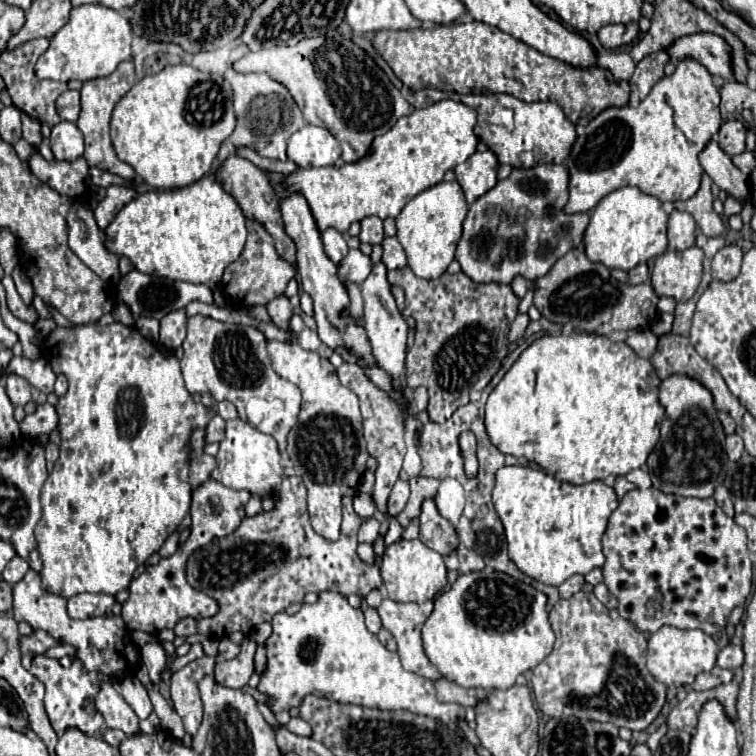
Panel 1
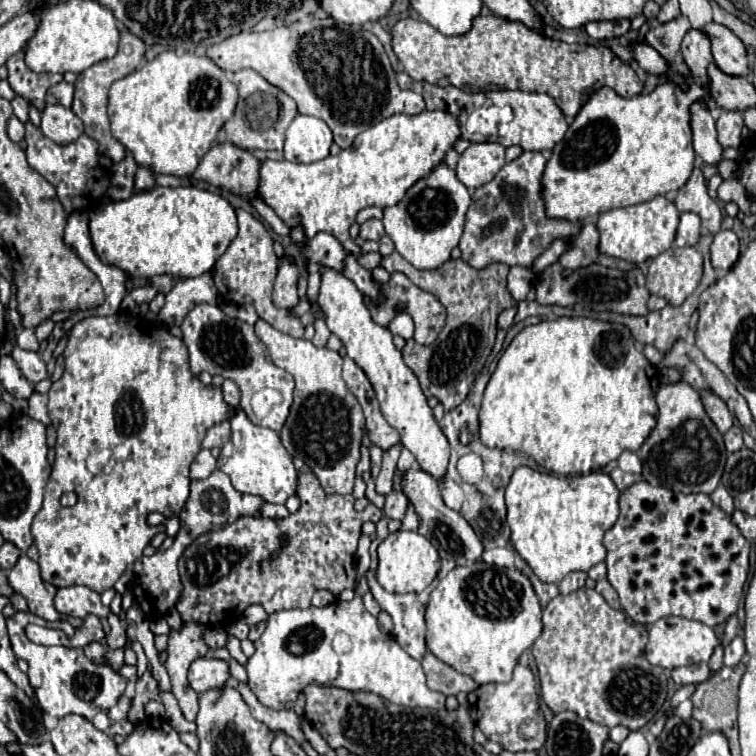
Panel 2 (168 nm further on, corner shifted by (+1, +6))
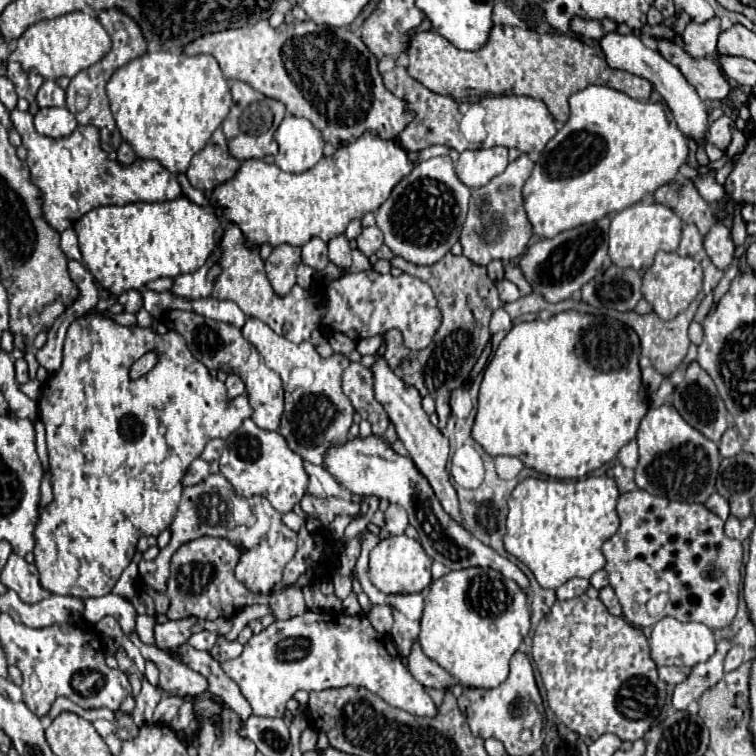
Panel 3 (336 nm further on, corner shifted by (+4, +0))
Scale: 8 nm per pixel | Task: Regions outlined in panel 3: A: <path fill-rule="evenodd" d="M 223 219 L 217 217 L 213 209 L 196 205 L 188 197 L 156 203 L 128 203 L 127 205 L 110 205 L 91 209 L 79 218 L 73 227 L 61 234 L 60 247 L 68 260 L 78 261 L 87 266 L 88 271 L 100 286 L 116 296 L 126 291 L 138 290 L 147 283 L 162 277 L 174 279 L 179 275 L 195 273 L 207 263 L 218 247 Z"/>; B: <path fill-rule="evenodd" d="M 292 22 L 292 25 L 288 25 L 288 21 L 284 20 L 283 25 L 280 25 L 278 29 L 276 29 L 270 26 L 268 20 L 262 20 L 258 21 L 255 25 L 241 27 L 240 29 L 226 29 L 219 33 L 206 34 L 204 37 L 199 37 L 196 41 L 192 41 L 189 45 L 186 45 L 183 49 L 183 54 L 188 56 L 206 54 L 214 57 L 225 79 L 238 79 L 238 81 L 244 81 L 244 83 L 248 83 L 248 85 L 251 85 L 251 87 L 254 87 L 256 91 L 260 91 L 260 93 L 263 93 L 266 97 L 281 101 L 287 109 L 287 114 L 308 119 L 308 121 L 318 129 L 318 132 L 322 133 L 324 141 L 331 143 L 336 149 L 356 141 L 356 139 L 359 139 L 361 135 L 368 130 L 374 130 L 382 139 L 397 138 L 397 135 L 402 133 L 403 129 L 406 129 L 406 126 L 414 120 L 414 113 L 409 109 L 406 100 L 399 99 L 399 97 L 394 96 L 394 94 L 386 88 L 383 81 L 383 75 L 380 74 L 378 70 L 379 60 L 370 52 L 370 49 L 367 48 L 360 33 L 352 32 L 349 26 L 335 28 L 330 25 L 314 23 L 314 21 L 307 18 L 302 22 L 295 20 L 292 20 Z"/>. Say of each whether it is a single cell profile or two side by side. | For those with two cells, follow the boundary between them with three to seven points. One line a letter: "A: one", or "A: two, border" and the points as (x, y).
A: two, border (73, 226), (77, 234), (78, 248), (83, 263)
B: one

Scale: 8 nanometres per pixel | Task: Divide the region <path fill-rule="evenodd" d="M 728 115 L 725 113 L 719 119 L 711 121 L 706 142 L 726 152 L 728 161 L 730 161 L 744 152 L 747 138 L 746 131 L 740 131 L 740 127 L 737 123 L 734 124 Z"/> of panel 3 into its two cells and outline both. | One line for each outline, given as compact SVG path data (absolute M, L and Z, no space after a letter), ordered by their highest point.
M725 113L719 119L711 121L706 140L707 143L715 145L723 152L726 152L726 149L728 149L732 139L732 132L735 131L737 126L737 123L734 124L734 121L728 115L728 113Z
M736 126L735 131L732 132L732 139L728 149L726 149L726 155L728 161L734 157L739 156L744 152L744 148L747 145L746 131L740 131L740 127Z

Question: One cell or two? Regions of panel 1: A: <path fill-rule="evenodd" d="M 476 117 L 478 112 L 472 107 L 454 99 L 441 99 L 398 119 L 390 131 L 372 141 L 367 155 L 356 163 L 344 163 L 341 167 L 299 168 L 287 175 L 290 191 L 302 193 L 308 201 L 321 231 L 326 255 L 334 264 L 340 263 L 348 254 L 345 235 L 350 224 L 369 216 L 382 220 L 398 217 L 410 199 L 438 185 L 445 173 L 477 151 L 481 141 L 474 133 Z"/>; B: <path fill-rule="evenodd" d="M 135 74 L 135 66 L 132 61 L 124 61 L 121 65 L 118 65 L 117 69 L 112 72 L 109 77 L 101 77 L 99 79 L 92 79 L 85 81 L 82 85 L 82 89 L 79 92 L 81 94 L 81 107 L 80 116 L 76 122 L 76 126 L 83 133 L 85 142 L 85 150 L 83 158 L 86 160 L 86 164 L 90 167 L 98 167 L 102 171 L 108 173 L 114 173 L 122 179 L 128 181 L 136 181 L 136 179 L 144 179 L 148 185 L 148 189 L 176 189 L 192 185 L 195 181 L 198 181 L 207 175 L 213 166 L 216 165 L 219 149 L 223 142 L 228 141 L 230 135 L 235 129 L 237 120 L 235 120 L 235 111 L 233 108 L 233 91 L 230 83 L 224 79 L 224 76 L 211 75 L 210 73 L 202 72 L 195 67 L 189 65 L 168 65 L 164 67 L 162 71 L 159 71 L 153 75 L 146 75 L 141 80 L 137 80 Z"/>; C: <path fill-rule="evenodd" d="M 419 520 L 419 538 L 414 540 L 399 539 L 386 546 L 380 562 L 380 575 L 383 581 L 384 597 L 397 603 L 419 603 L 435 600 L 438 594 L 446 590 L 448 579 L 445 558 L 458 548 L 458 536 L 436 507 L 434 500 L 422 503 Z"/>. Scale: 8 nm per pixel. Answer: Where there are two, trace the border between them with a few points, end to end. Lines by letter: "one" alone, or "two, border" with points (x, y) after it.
A: two, border (321, 232), (328, 226), (333, 226), (344, 235)
B: two, border (137, 80), (117, 101), (109, 122), (109, 135), (114, 152), (133, 170), (136, 178)
C: two, border (419, 537), (425, 544), (444, 558)

